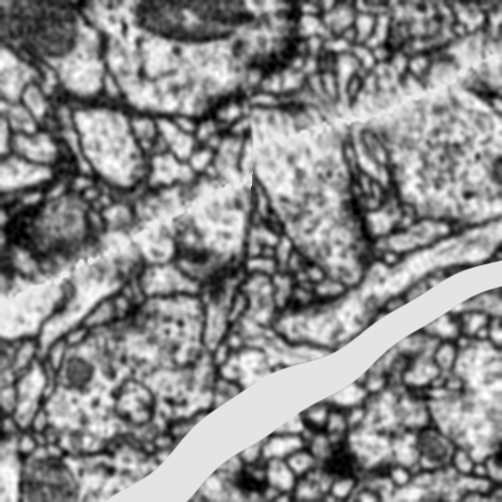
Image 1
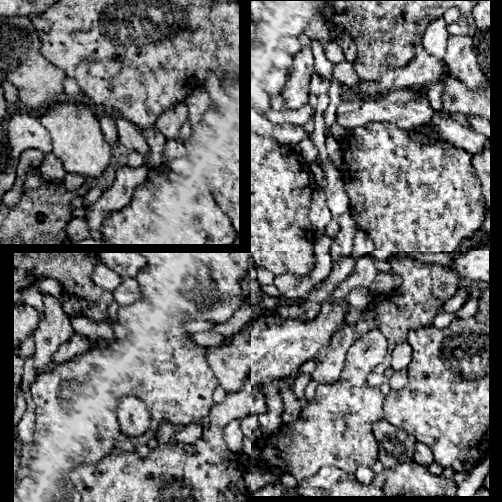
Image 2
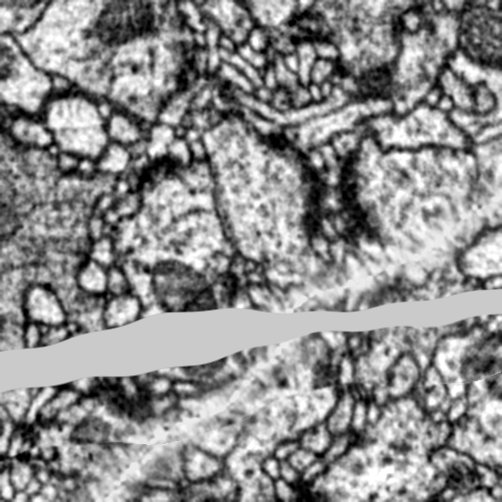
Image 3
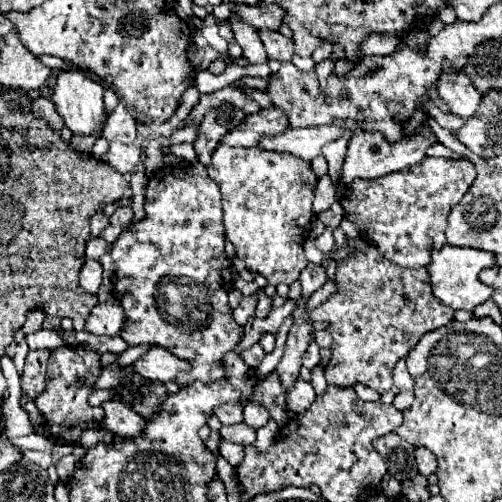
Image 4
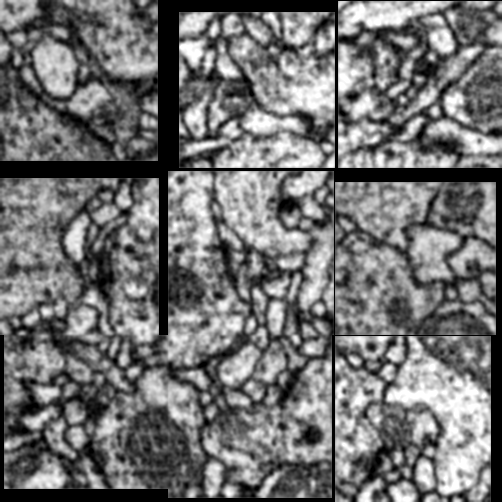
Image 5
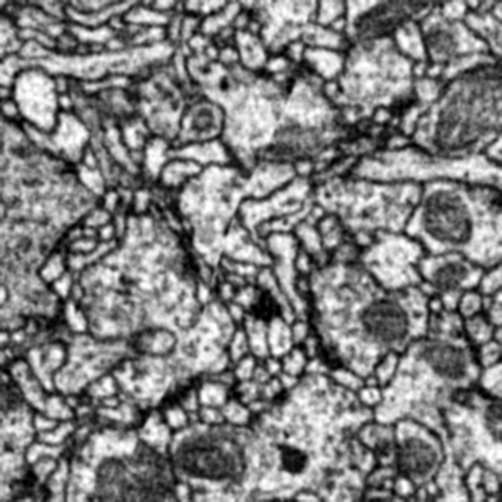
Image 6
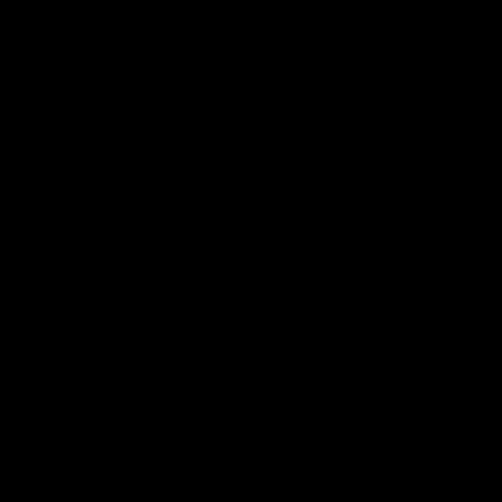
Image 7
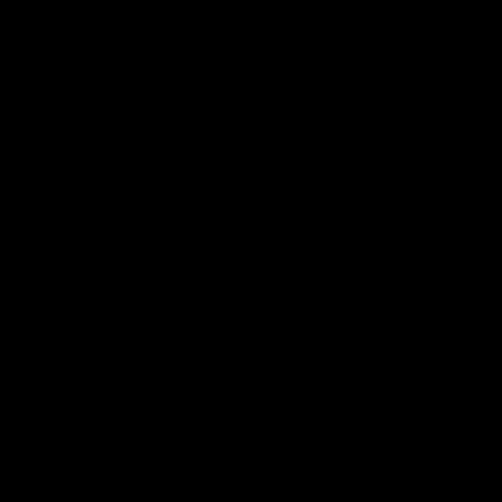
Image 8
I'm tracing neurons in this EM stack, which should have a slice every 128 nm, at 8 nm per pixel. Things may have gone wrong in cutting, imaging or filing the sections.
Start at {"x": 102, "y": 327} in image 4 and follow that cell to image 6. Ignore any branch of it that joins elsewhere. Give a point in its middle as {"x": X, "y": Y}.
{"x": 45, "y": 360}

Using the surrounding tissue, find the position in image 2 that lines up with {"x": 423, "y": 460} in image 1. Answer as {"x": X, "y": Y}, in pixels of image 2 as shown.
{"x": 386, "y": 458}

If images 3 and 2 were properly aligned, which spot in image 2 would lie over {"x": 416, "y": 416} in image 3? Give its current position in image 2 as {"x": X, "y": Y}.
{"x": 354, "y": 389}

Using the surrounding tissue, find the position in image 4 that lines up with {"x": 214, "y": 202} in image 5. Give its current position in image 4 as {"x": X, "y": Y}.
{"x": 217, "y": 221}

